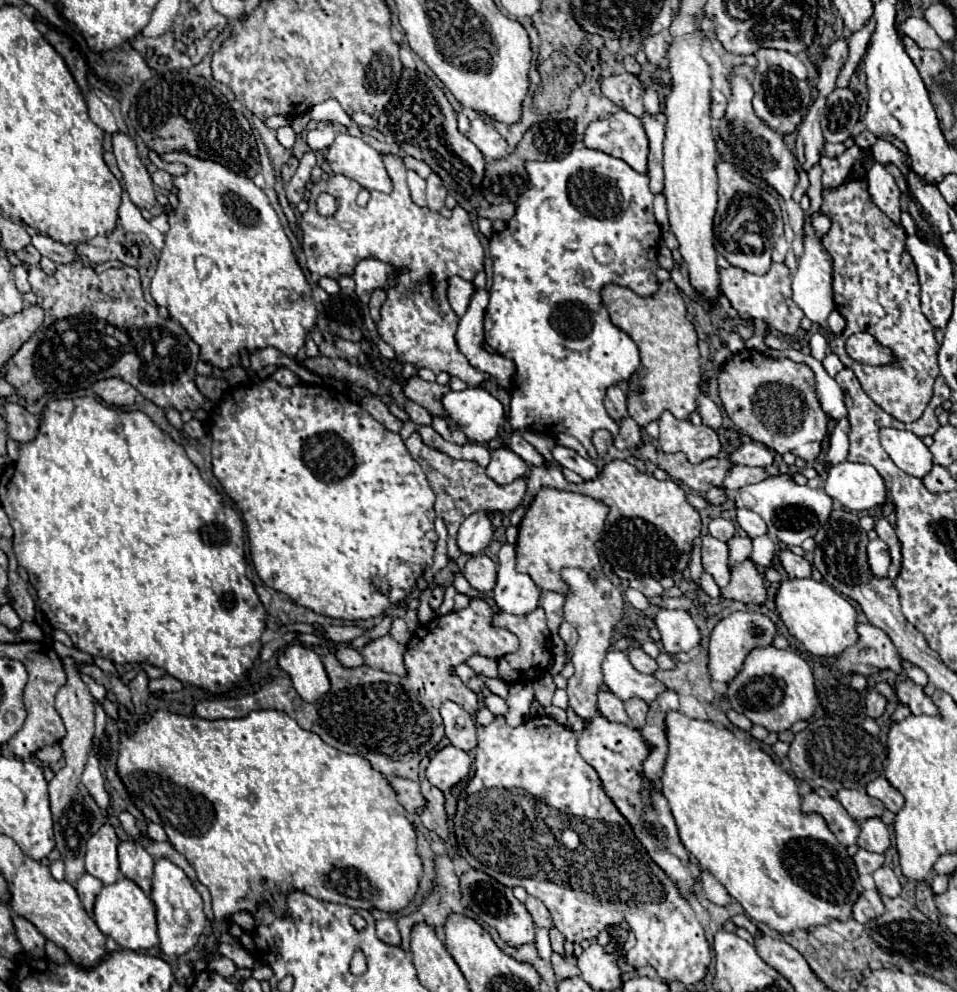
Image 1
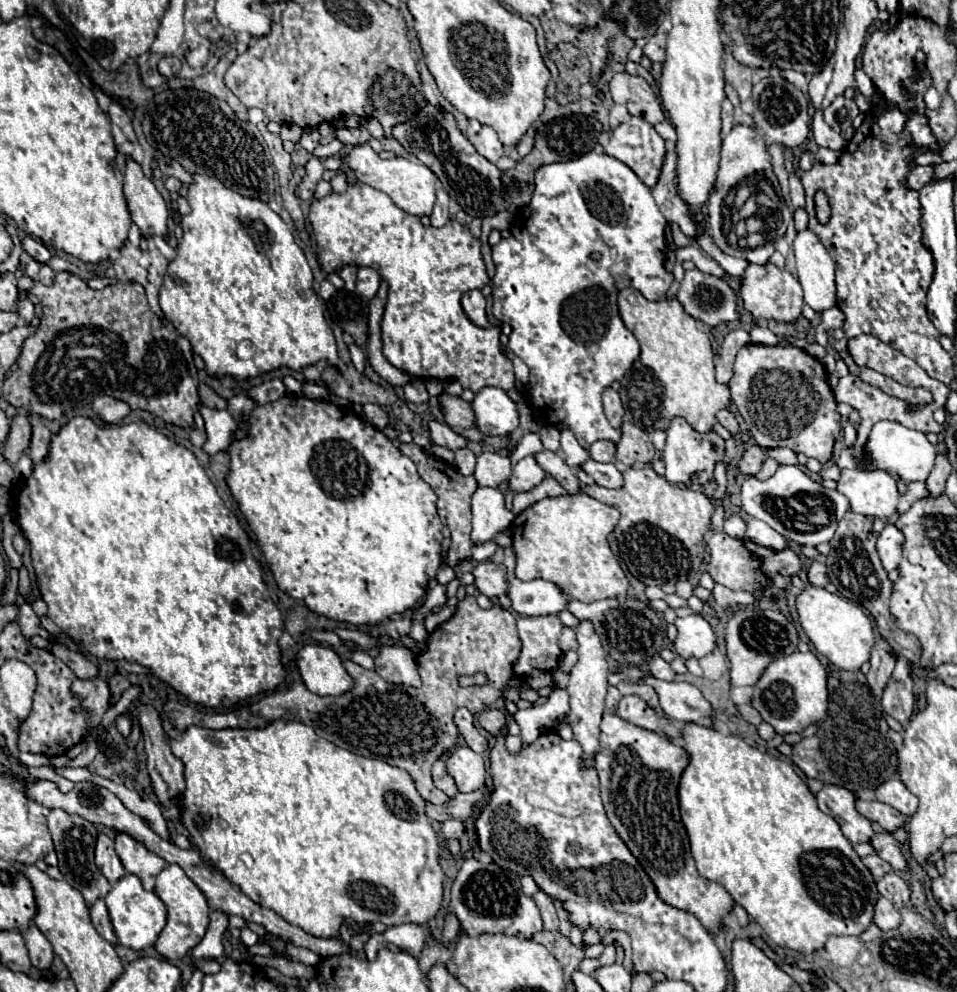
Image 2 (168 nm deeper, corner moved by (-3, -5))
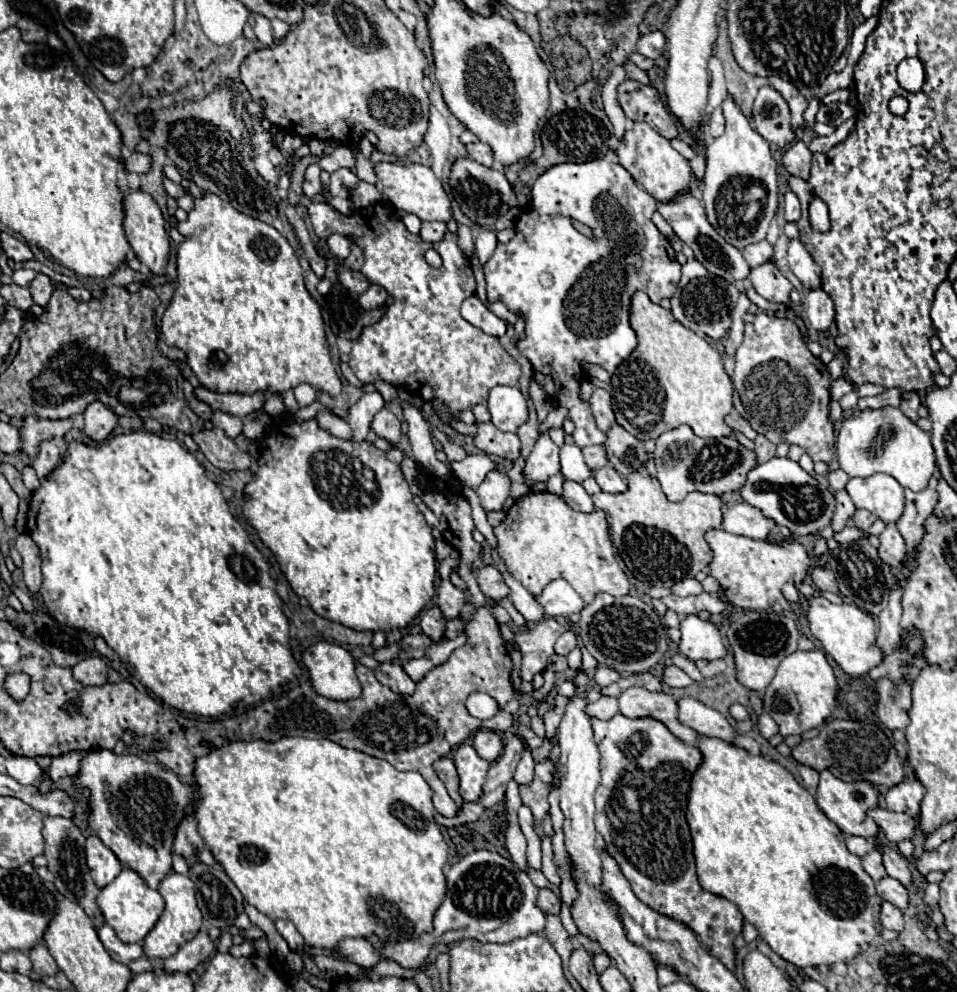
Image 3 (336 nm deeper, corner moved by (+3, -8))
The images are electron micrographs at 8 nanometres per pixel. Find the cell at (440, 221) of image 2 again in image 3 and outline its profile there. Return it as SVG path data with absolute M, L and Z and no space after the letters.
M422 222L420 236L424 242L438 242L438 240L442 240L444 232L446 232L444 222Z

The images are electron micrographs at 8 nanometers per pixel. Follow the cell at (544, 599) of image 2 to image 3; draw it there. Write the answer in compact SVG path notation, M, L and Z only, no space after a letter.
M552 580L534 600L544 608L546 616L568 616L580 612L584 608L582 598L574 592L574 588L564 580Z

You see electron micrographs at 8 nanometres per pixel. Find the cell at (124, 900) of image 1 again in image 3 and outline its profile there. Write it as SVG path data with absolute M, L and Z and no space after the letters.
M122 868L122 872L114 878L114 882L110 882L108 886L104 886L100 890L98 896L98 906L104 914L106 924L110 924L116 932L116 936L122 942L136 942L142 944L146 934L154 928L156 920L160 918L162 910L164 910L164 898L160 896L158 890L152 890L146 886L146 882L130 868Z

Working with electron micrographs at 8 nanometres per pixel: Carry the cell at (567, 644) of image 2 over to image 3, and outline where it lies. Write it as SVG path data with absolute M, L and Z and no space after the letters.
M566 630L566 632L558 638L558 642L556 642L556 654L566 656L566 654L572 652L576 646L578 646L578 638L576 638L576 634L570 632L570 630Z

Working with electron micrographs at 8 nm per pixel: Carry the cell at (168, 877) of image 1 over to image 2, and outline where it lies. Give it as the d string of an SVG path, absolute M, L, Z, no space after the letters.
M168 865L156 881L156 893L158 897L166 903L168 907L168 925L160 931L154 947L156 951L170 961L176 959L184 959L188 955L188 951L200 943L200 939L206 933L208 927L208 903L204 893L200 893L200 889L196 887L196 883L192 879L186 877L186 873L178 867L178 865Z

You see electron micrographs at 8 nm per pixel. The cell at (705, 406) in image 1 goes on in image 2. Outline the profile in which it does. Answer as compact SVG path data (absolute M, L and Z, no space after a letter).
M722 409L722 411L718 411L716 417L718 417L718 423L724 425L732 435L738 435L740 433L740 425L738 425L738 421L736 421L736 417L734 417L732 411Z

